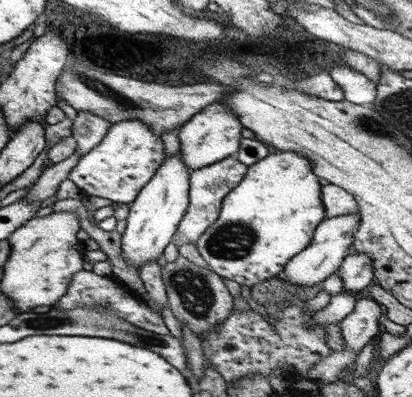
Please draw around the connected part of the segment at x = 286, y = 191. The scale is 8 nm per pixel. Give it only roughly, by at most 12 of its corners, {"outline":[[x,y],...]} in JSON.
{"outline":[[305,157],[247,166],[195,241],[248,288],[283,271],[325,217]]}

